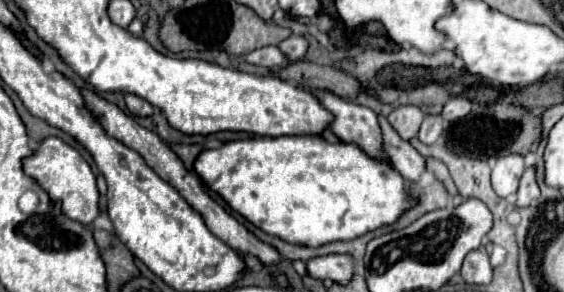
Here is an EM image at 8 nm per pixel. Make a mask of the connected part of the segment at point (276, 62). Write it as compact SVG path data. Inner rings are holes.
M263 46L245 56L245 62L255 64L255 66L265 66L265 68L277 68L285 62L285 56L279 52L277 46Z

